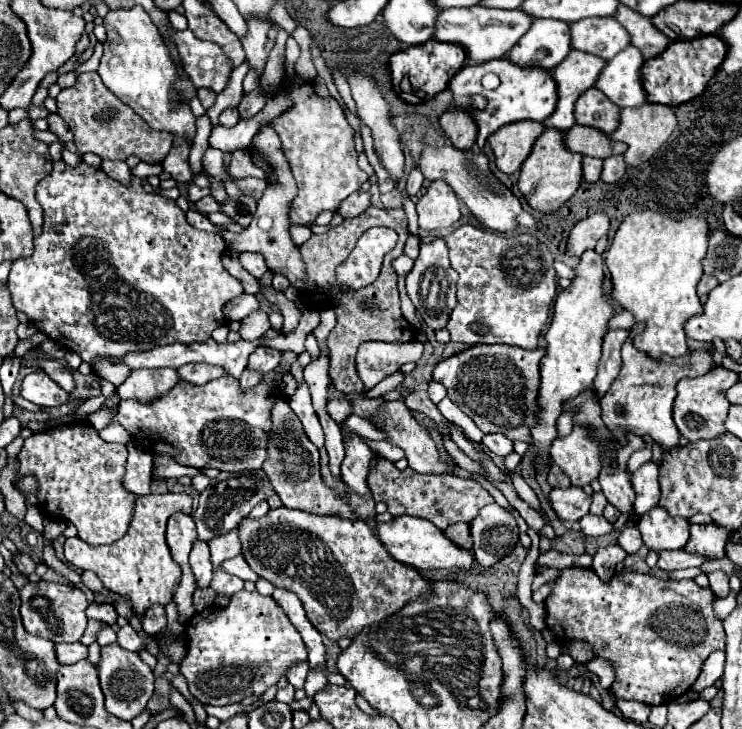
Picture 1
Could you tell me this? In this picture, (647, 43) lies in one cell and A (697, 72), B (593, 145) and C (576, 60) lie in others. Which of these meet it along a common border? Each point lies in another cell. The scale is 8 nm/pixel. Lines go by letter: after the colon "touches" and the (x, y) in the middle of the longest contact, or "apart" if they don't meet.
A: touches (659, 54)
B: apart
C: apart

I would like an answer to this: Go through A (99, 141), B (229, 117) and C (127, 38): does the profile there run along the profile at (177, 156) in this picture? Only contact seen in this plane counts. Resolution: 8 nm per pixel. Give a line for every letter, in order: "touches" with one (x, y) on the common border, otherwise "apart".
A: touches (168, 150)
B: apart
C: touches (183, 136)

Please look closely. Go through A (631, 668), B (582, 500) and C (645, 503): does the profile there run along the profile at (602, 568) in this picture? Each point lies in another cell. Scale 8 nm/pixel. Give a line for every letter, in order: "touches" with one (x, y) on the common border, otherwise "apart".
A: touches (600, 578)
B: apart
C: apart

